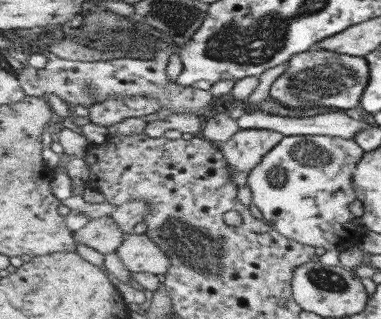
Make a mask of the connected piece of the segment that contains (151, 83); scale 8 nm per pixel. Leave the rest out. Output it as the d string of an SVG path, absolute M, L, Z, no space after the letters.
M39 46L38 51L47 58L47 66L43 70L37 70L28 65L17 78L21 81L23 89L29 96L43 97L47 94L59 95L71 108L80 104L90 109L97 101L107 99L127 99L127 97L155 97L159 99L162 108L169 107L173 113L199 111L205 109L213 102L213 94L209 90L199 88L185 88L177 81L167 80L167 62L171 56L167 51L157 50L154 58L148 60L123 57L122 59L110 59L106 61L77 61L66 60L55 56L53 52Z

